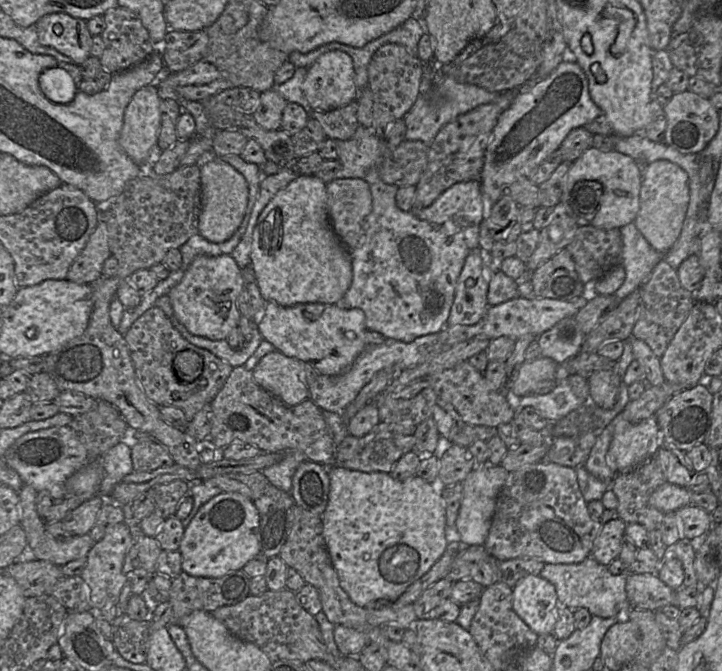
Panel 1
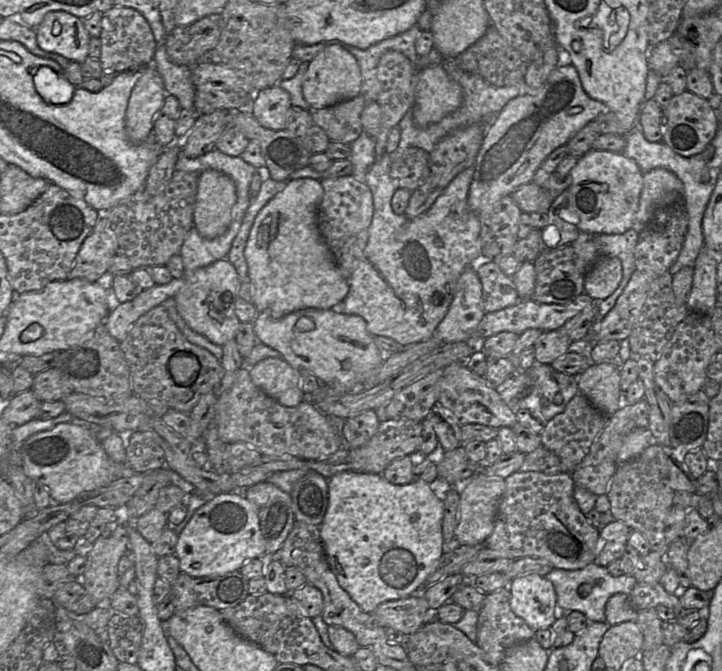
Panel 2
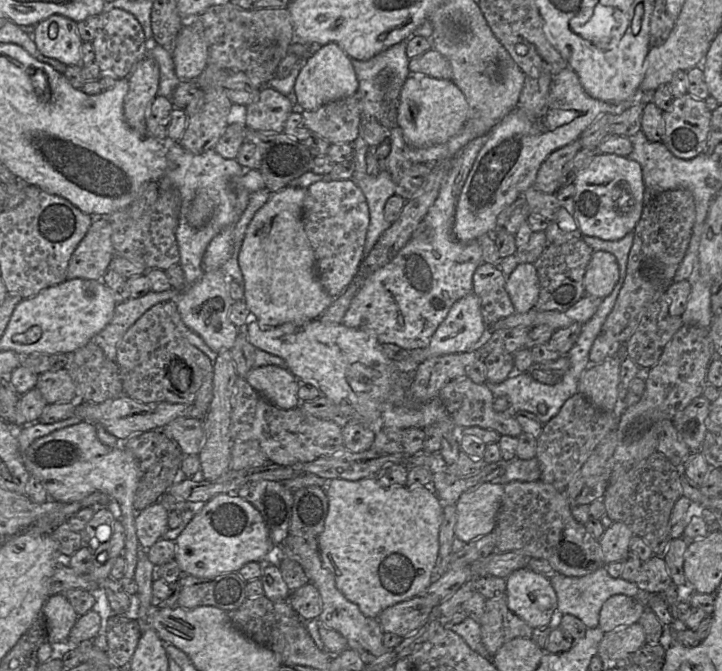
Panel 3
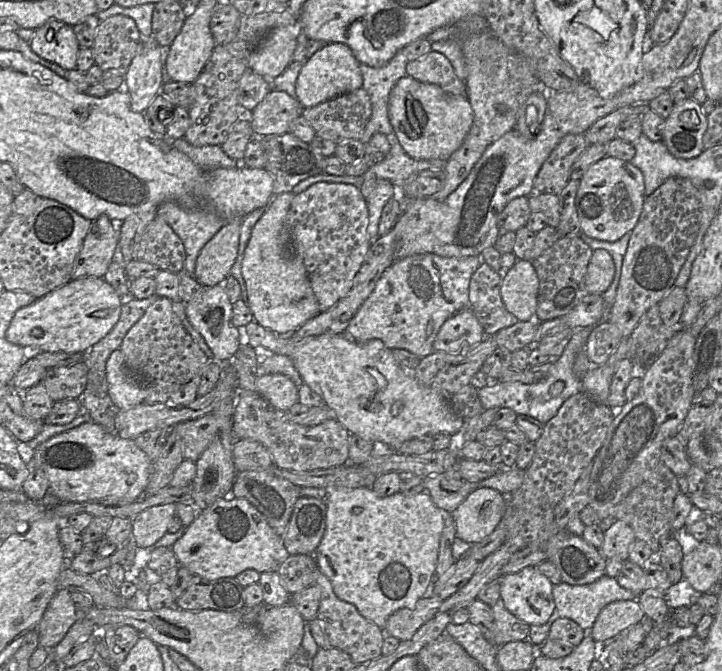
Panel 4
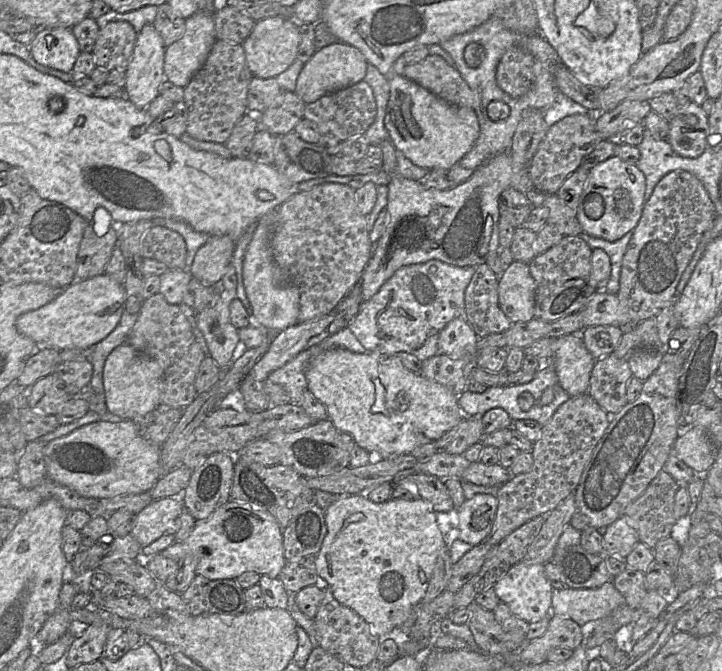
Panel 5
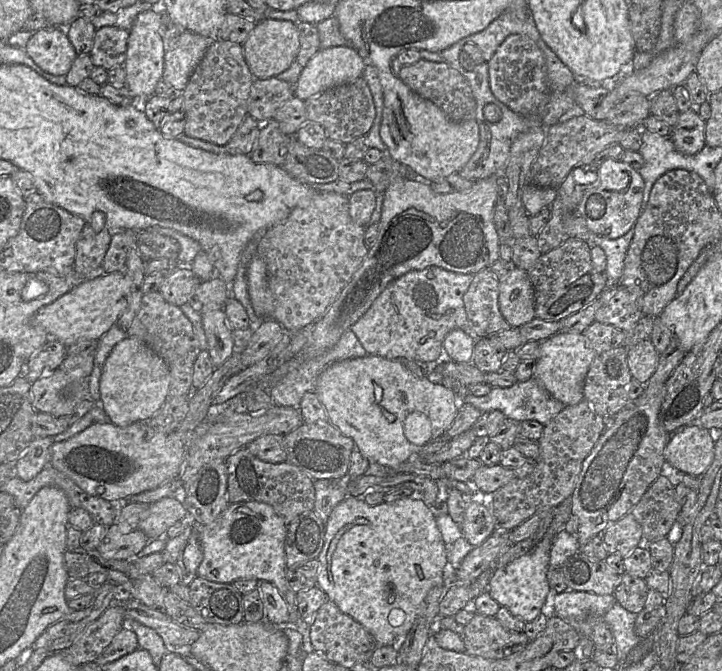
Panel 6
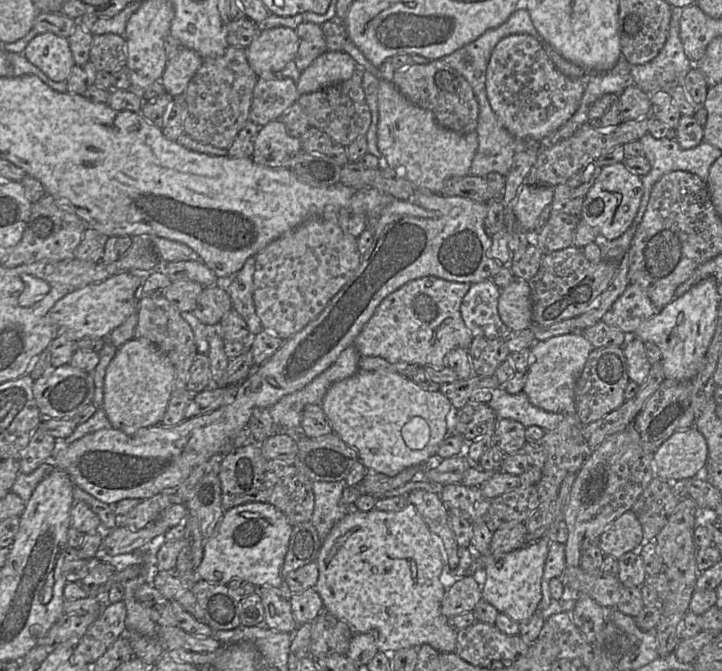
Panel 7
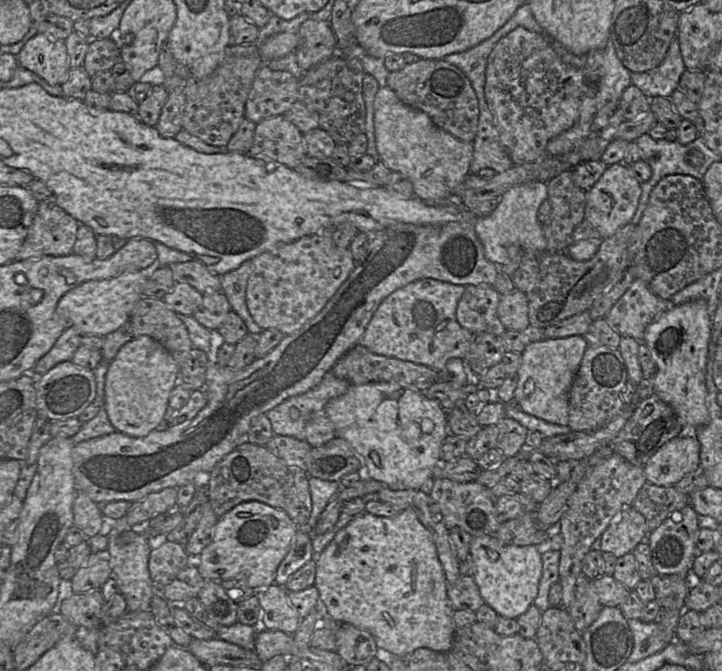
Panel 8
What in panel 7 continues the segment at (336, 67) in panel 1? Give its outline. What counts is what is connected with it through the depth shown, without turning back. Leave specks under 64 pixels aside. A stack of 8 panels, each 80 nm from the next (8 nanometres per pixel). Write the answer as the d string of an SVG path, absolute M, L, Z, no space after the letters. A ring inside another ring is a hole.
M326 51L305 69L297 82L299 96L313 93L351 78L358 68L347 53Z

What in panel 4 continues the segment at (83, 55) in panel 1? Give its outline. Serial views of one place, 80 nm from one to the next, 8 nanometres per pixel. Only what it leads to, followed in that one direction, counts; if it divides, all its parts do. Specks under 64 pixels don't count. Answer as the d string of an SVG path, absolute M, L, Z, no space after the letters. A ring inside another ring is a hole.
M50 19L35 30L29 44L41 58L56 63L65 70L76 68L80 45L73 26Z

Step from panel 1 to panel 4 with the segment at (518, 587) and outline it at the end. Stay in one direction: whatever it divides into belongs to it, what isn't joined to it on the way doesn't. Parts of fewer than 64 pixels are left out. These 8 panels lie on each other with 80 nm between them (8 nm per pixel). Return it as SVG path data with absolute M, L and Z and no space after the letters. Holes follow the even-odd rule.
M535 566L502 575L500 596L506 609L528 625L545 624L553 611L553 584Z

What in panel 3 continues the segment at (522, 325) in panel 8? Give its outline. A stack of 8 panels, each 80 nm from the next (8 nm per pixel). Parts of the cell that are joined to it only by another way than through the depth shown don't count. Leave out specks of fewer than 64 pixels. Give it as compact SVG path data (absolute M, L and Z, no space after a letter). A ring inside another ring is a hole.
M519 263L507 277L505 289L516 313L526 313L535 307L539 296L539 280L533 263Z

